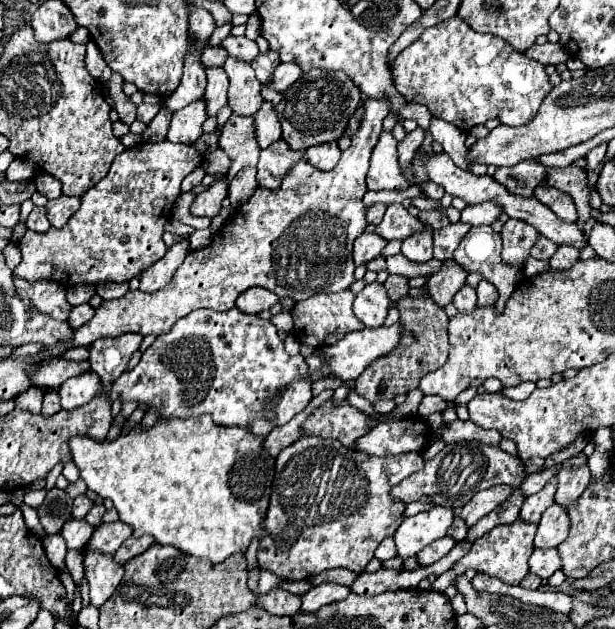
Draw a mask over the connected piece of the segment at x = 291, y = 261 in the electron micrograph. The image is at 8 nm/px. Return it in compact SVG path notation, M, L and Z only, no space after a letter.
M366 99L364 101L364 119L360 129L352 137L352 145L342 151L338 165L332 171L314 169L308 161L296 163L290 173L284 177L282 187L278 191L256 189L256 193L234 211L232 219L222 227L220 237L200 249L190 251L174 273L174 279L156 293L128 291L124 297L114 301L104 301L90 323L82 325L74 331L72 347L88 347L100 337L118 337L124 333L140 333L140 335L162 335L168 333L174 323L186 317L194 309L214 309L228 311L234 307L236 297L250 287L266 287L274 291L278 297L292 297L294 301L308 299L318 293L336 293L348 289L354 283L354 261L352 261L352 243L366 229L366 205L362 203L366 189L366 173L370 163L370 153L378 143L382 133L382 119L388 115L386 101Z

